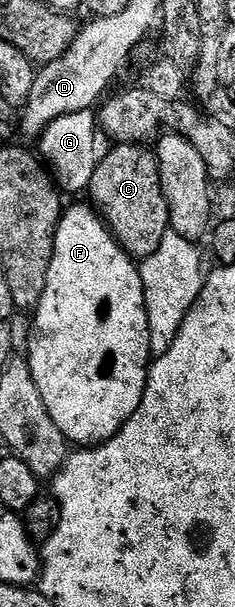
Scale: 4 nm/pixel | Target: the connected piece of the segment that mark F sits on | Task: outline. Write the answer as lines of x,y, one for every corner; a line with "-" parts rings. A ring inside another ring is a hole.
92,205
73,206
62,213
54,231
54,248
45,287
35,311
33,339
27,361
31,376
66,442
81,448
111,440
139,408
149,379
149,325
145,289
138,263
113,239

